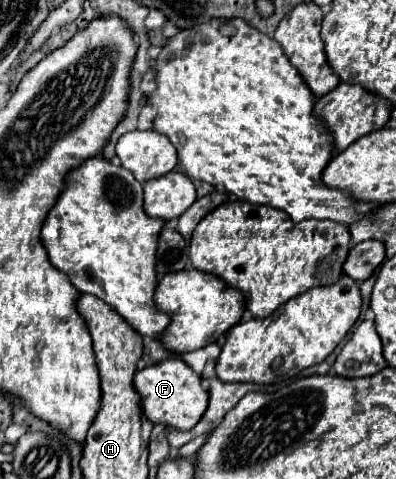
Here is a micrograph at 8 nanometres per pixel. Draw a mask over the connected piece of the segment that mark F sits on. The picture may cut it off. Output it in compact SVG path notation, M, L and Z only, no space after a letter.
M168 357L166 361L140 369L134 375L134 387L142 397L144 415L152 423L160 423L172 429L192 429L208 407L208 393L202 389L200 377L180 357Z

